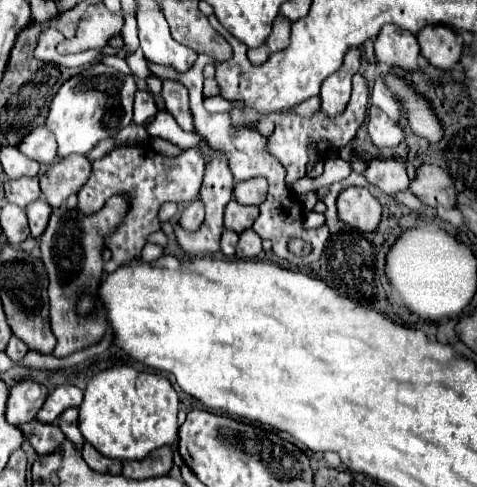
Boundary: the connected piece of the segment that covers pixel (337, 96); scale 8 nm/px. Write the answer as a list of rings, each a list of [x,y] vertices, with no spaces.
[[[348,51],[344,57],[344,67],[336,71],[336,75],[330,75],[320,89],[320,99],[322,99],[322,111],[328,117],[338,117],[350,99],[352,91],[352,75],[358,71],[360,65],[360,51]]]

